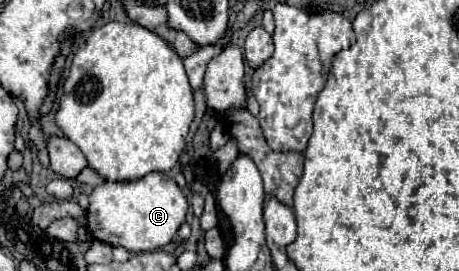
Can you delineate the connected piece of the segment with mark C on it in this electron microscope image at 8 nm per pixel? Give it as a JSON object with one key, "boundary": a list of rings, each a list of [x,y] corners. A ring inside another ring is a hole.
{"boundary":[[[154,171],[130,183],[102,183],[90,193],[88,233],[104,243],[122,245],[128,251],[154,251],[168,245],[188,213],[182,189],[166,173]]]}

